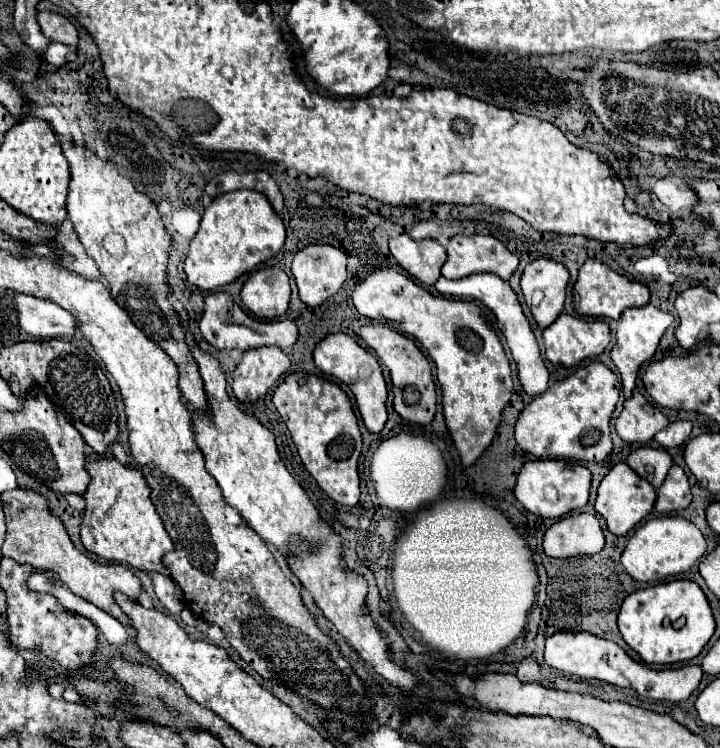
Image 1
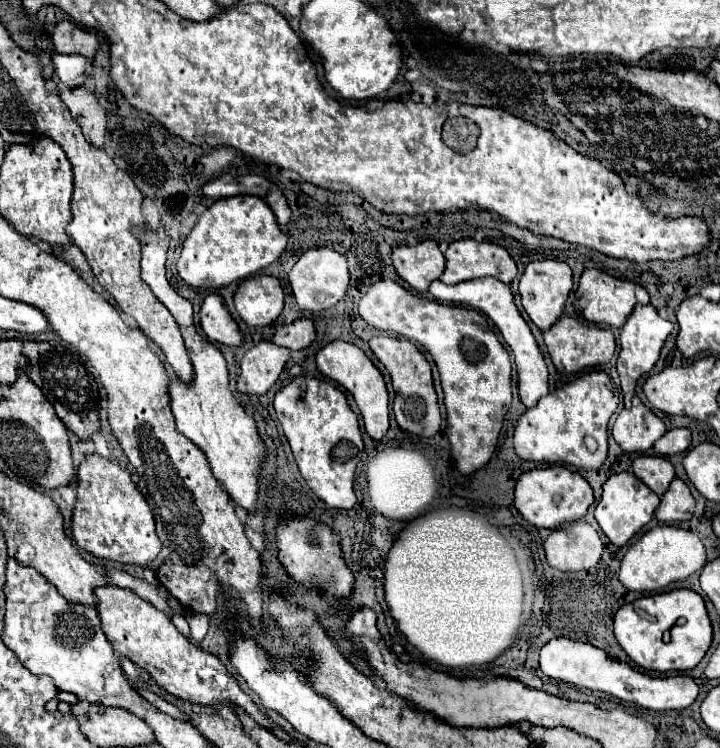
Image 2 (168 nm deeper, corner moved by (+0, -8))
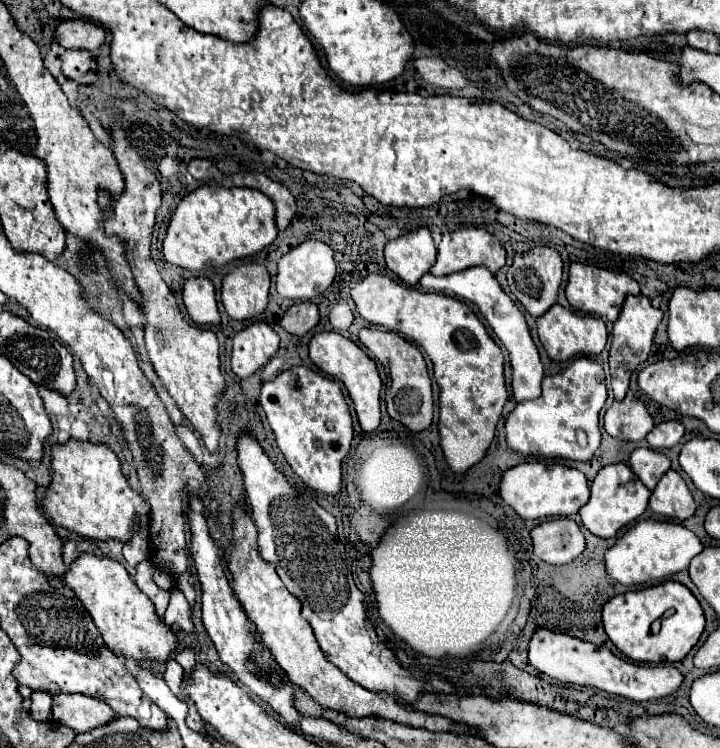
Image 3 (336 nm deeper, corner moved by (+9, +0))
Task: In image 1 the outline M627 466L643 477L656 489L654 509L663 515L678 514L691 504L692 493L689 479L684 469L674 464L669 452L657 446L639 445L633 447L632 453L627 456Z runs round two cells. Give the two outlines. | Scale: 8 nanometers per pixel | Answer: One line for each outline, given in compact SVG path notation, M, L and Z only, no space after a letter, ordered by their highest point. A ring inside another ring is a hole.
M644 445L633 447L626 462L633 472L649 481L656 490L661 487L669 468L674 465L669 452L664 448Z
M672 465L663 484L656 490L654 509L663 515L678 514L691 504L692 493L684 469Z

